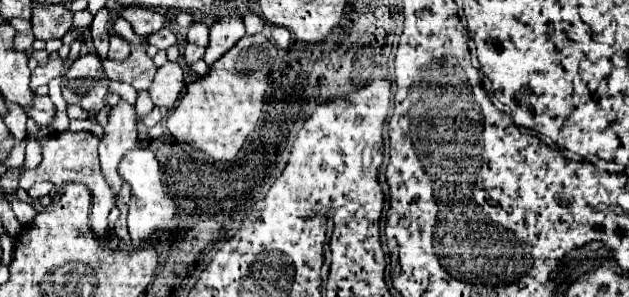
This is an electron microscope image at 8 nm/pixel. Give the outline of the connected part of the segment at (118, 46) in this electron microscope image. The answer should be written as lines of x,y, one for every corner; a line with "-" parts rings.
114,33
110,35
108,59
112,59
112,61
124,61
126,55
130,55
130,51
132,51
132,45
126,39
122,39
120,35
114,35

